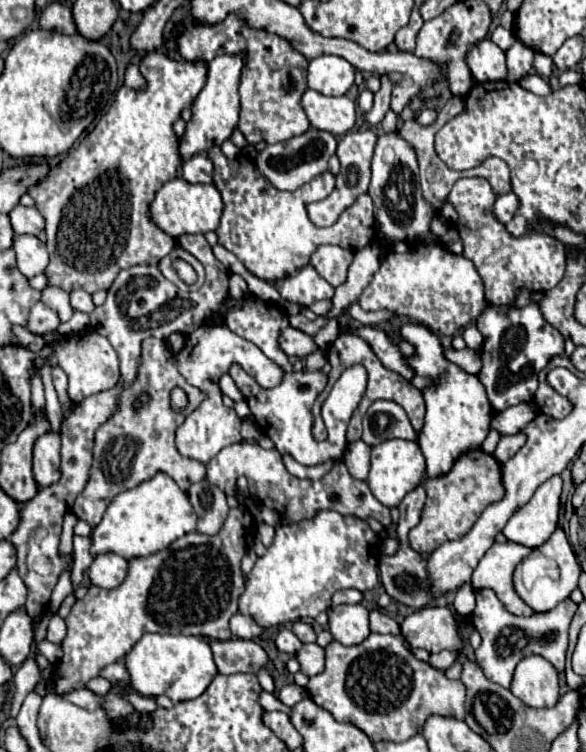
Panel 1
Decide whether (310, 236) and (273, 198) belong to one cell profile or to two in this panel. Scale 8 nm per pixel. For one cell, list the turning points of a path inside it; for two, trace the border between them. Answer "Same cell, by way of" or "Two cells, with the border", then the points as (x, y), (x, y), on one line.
Same cell, by way of (294, 235), (283, 200)

